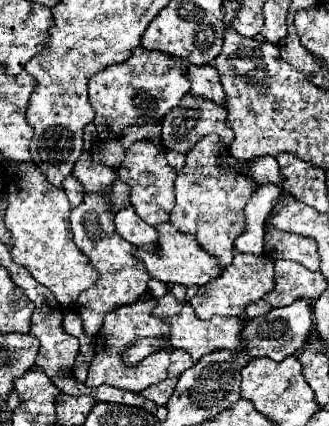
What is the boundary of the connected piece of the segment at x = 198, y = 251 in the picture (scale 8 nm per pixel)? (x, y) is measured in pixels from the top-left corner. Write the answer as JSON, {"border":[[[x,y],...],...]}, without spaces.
{"border":[[[164,222],[164,224],[158,224],[156,226],[158,230],[158,238],[160,238],[160,248],[156,254],[148,254],[148,252],[142,252],[138,248],[138,256],[142,258],[144,266],[148,268],[148,274],[156,280],[162,280],[162,282],[172,282],[172,284],[182,284],[182,286],[204,286],[208,284],[210,280],[218,278],[224,268],[218,264],[218,260],[214,260],[212,254],[208,254],[206,250],[200,248],[200,244],[196,242],[194,236],[190,234],[182,234],[174,224],[170,222]]]}

